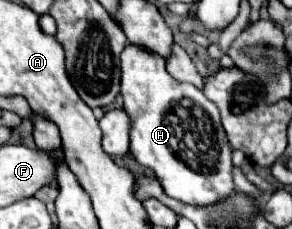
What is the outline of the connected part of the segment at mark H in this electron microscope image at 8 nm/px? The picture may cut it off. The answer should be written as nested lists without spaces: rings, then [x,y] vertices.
[[[127,45],[121,53],[121,95],[131,117],[131,155],[139,165],[145,165],[155,173],[169,197],[195,207],[213,207],[237,193],[231,173],[233,147],[229,145],[221,125],[217,105],[213,105],[213,101],[209,101],[201,89],[175,81],[167,73],[163,57],[157,57],[155,53],[149,53],[137,45]]]

